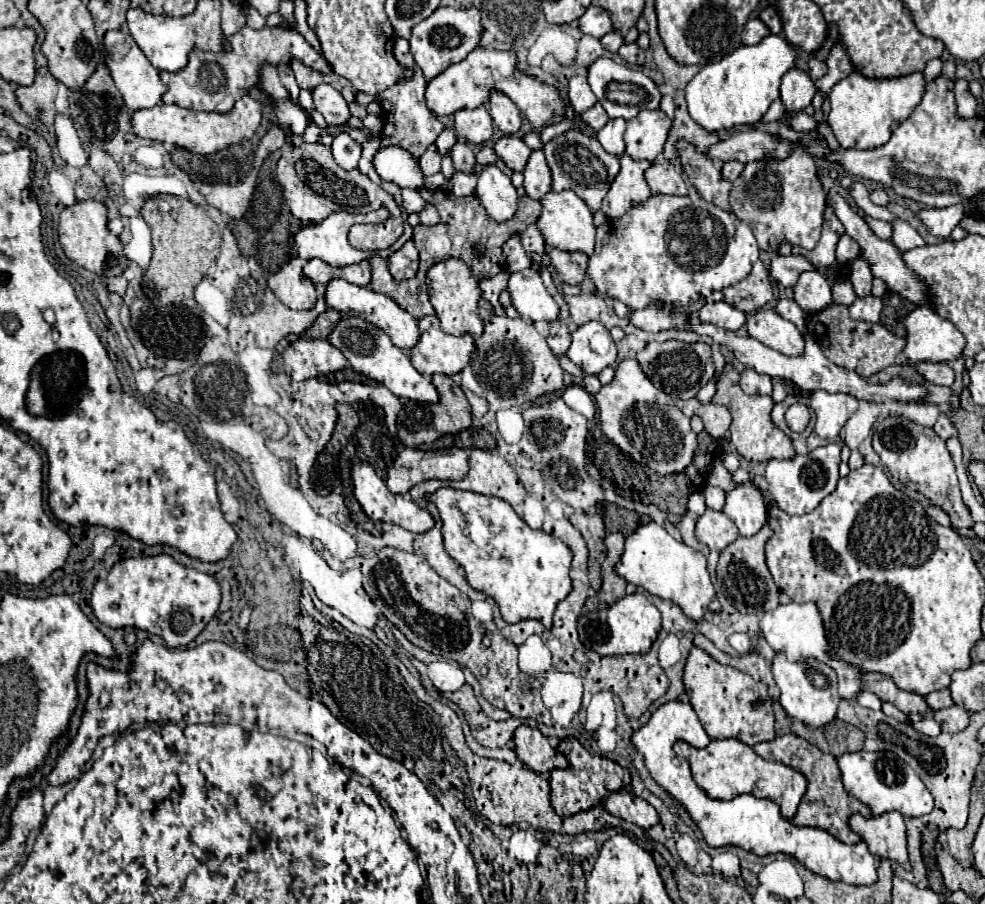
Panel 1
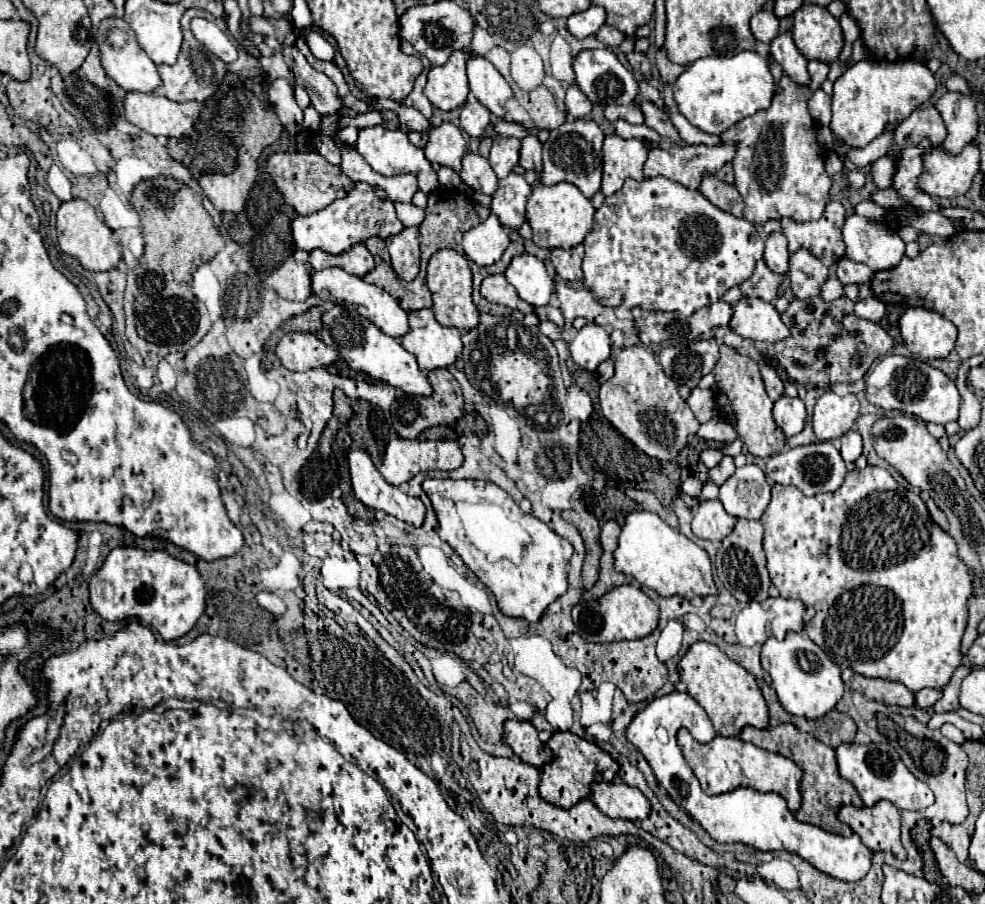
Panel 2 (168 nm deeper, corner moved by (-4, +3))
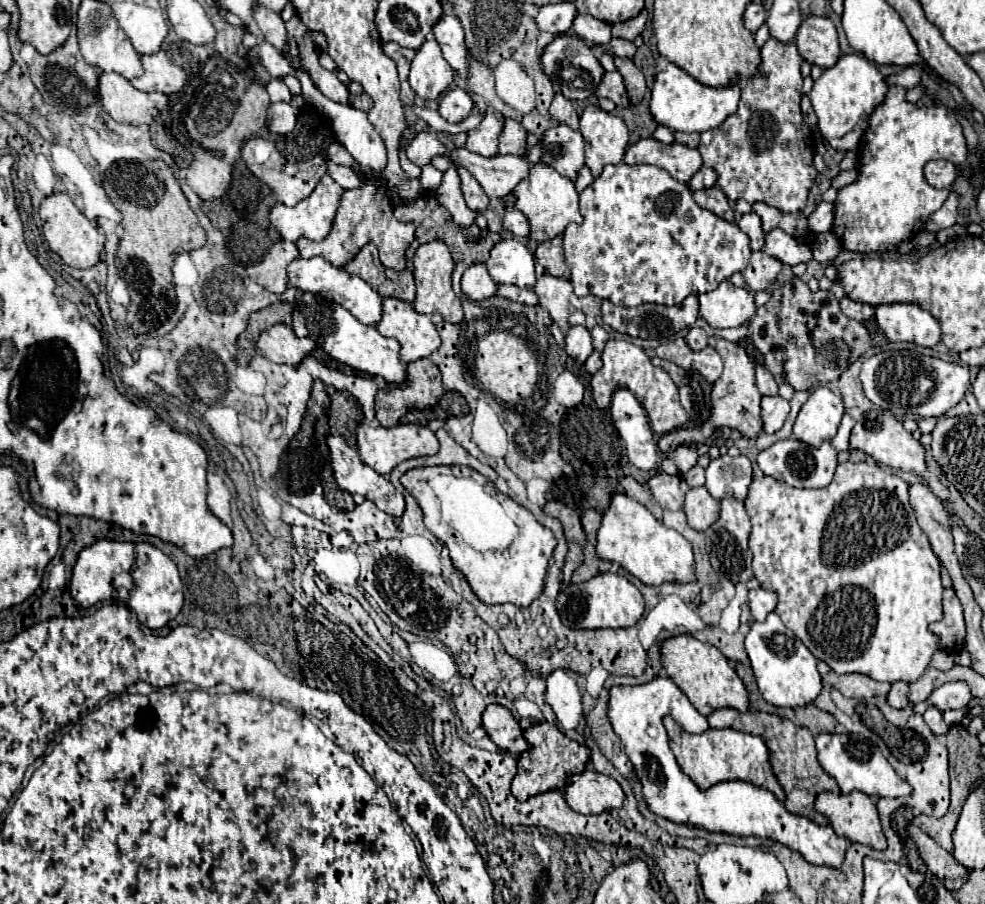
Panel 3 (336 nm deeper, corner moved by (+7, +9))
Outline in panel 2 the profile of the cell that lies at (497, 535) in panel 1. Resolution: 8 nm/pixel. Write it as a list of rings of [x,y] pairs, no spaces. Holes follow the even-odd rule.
[[[428,479],[422,483],[424,493],[430,497],[440,523],[440,539],[446,541],[464,561],[464,565],[494,593],[500,611],[508,617],[522,617],[540,621],[548,605],[566,593],[568,577],[566,565],[572,557],[572,545],[556,535],[546,523],[534,515],[524,513],[504,489],[488,481],[454,481],[454,479]]]

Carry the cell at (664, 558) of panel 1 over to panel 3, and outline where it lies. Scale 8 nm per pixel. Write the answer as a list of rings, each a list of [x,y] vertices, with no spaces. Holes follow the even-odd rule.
[[[623,493],[613,495],[609,509],[603,513],[603,521],[597,531],[597,557],[617,561],[645,585],[661,585],[663,581],[689,583],[695,579],[691,543],[675,529],[657,521],[645,505]]]

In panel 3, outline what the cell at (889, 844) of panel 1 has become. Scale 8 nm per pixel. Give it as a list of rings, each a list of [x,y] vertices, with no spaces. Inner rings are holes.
[[[823,791],[817,795],[815,799],[815,809],[825,815],[833,827],[833,831],[839,835],[839,837],[845,837],[849,839],[851,843],[861,843],[861,845],[867,845],[871,849],[885,849],[887,847],[887,841],[885,841],[885,835],[881,831],[881,825],[879,825],[879,817],[877,817],[877,807],[875,803],[871,801],[869,795],[861,793],[861,791],[851,791],[847,795],[839,793],[829,793],[829,791]]]

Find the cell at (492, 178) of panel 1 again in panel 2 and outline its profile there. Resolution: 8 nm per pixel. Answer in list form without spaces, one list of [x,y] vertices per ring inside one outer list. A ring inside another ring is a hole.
[[[510,173],[506,179],[500,179],[498,189],[492,195],[492,213],[508,229],[518,229],[526,221],[526,197],[530,185],[522,175]]]

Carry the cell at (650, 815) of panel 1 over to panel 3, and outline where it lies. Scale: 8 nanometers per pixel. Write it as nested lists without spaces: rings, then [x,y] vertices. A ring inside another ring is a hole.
[[[585,769],[583,773],[569,775],[563,787],[567,805],[583,815],[597,815],[603,811],[617,811],[625,799],[621,785],[597,771]]]

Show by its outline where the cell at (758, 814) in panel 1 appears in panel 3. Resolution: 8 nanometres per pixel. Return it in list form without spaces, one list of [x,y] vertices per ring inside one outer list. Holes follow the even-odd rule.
[[[655,677],[645,685],[633,687],[611,687],[609,691],[609,721],[613,731],[621,739],[627,757],[631,759],[639,783],[643,787],[643,799],[655,815],[669,819],[673,823],[703,827],[707,831],[735,833],[741,837],[757,835],[779,841],[793,851],[799,851],[805,861],[813,865],[839,867],[847,851],[847,839],[837,837],[831,825],[817,825],[807,817],[793,815],[785,809],[781,801],[773,797],[767,789],[753,787],[747,781],[723,781],[707,791],[701,791],[677,765],[667,743],[667,733],[661,723],[665,715],[671,715],[685,731],[701,733],[709,729],[709,723],[697,709],[689,703],[685,693],[669,679]]]

